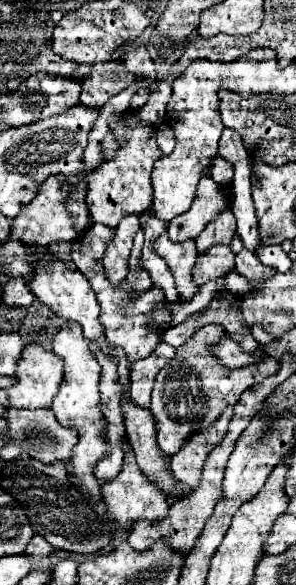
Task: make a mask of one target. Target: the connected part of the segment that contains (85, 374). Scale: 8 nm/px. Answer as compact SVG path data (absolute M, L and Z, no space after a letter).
M62 324L58 332L52 336L52 348L54 352L64 360L64 378L58 390L58 396L54 396L52 412L56 414L58 422L66 428L78 430L80 442L72 448L72 458L68 460L68 468L74 478L82 482L82 490L98 498L100 494L100 480L92 474L94 464L110 452L110 444L106 442L104 430L106 420L100 412L100 392L98 392L98 380L100 380L100 364L96 362L94 354L88 348L88 340L82 336L82 328L78 324Z

